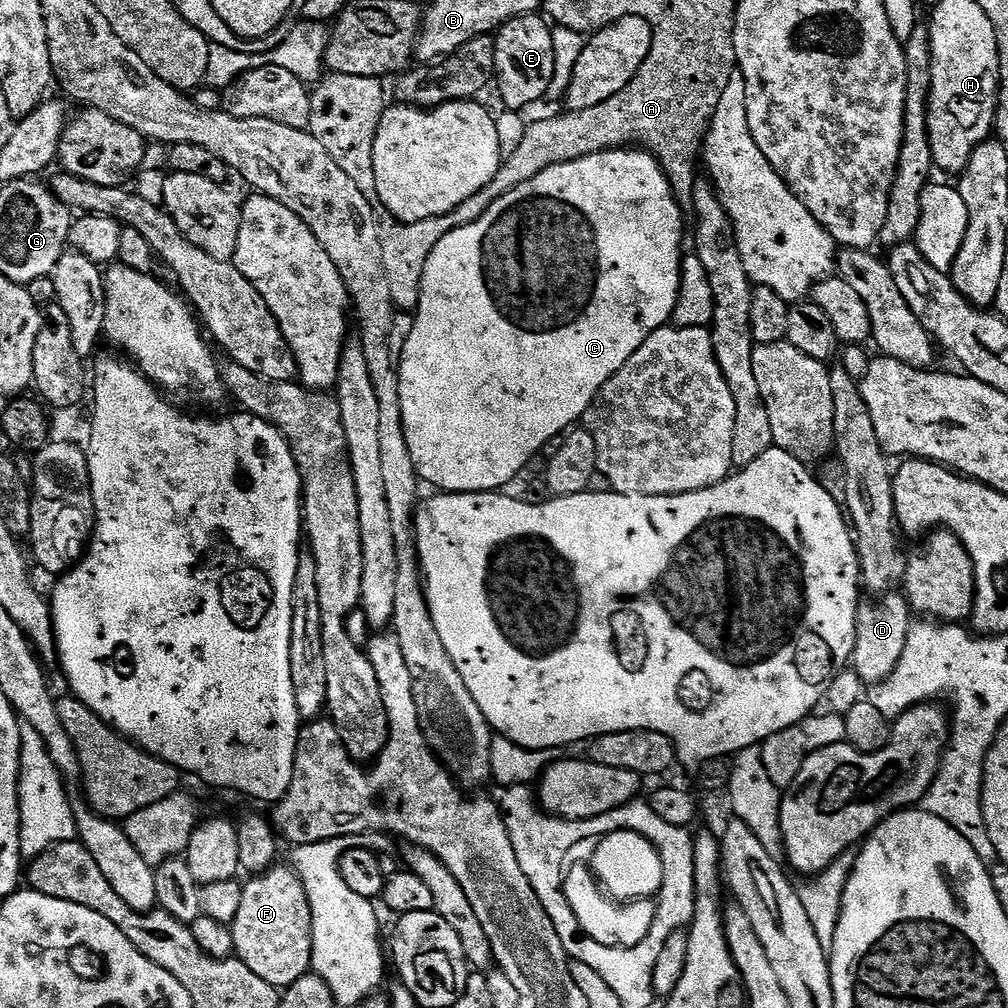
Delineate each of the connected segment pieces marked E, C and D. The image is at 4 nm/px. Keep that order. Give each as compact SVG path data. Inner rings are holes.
M533 14L507 20L495 33L496 74L500 96L508 108L528 108L548 96L548 87L554 78L554 38L549 21L543 15Z
M636 146L612 148L609 152L590 154L586 158L578 158L574 162L562 162L558 166L550 166L546 170L542 170L542 174L538 174L538 178L530 178L530 182L522 182L514 190L510 190L510 194L502 194L502 198L498 198L498 202L494 202L490 206L490 210L486 210L486 214L482 214L482 218L478 218L458 230L450 230L450 234L446 234L446 238L442 238L442 242L438 242L438 246L434 246L434 250L430 250L430 258L426 258L426 266L420 279L420 301L414 309L410 338L406 338L406 346L398 353L402 426L406 430L406 446L410 446L410 458L416 467L416 475L425 485L433 484L436 490L444 494L449 492L494 492L503 490L506 482L510 482L510 478L514 478L514 474L525 471L531 465L528 463L532 459L535 461L539 457L540 451L551 440L563 437L569 429L583 421L584 415L588 412L588 407L592 405L594 398L602 390L602 386L606 386L606 382L610 378L614 378L614 374L618 374L618 370L622 370L622 366L626 366L626 362L630 362L632 355L639 350L642 342L646 342L646 338L650 338L650 334L654 334L660 328L665 327L672 319L674 306L678 302L678 290L680 289L680 261L682 259L680 243L684 240L684 212L685 209L677 202L676 195L672 193L672 188L668 185L666 174L661 170L660 164L651 152L641 150Z
M892 590L883 598L868 598L856 611L856 637L850 661L851 671L864 679L865 685L881 684L898 664L908 637L908 629L914 623L908 601L899 591Z

